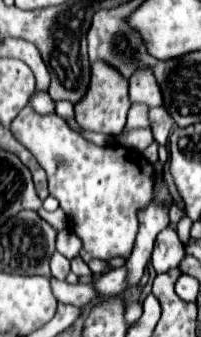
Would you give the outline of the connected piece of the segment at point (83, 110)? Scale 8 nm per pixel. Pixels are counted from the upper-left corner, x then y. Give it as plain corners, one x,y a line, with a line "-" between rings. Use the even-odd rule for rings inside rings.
103,60
91,64
91,84
85,92
85,100
75,104
75,120
93,132
103,132
107,136
117,136
125,128
127,110
129,110
129,84
115,68
109,68

